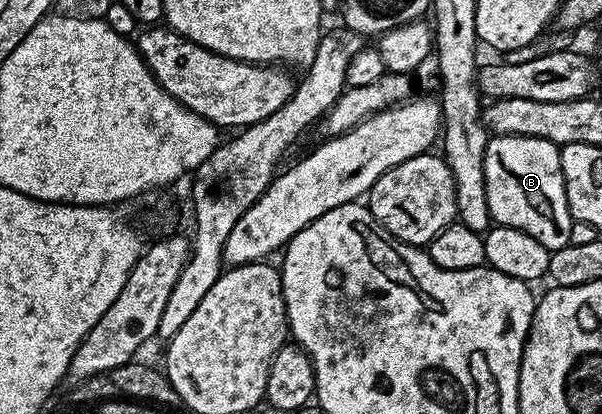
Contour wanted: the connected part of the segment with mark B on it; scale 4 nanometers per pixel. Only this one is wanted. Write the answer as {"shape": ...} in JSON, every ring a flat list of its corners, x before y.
{"shape":[[493,134,486,145,484,154,484,180,486,201,492,214,492,223,502,227,513,227,538,241,549,253,562,249,571,241,574,220,568,202,562,177,560,147,538,137]]}

